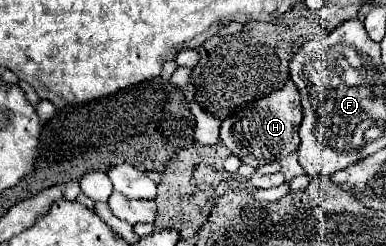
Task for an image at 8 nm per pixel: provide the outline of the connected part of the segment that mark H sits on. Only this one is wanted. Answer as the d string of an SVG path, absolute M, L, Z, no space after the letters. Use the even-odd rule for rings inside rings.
M287 81L279 91L273 91L269 93L269 97L265 97L263 107L259 107L259 103L253 103L225 117L221 121L221 141L243 163L261 167L265 163L283 159L285 155L293 153L299 147L297 131L299 131L301 119L303 119L303 113L301 113L301 99L299 99L297 87L291 81Z

